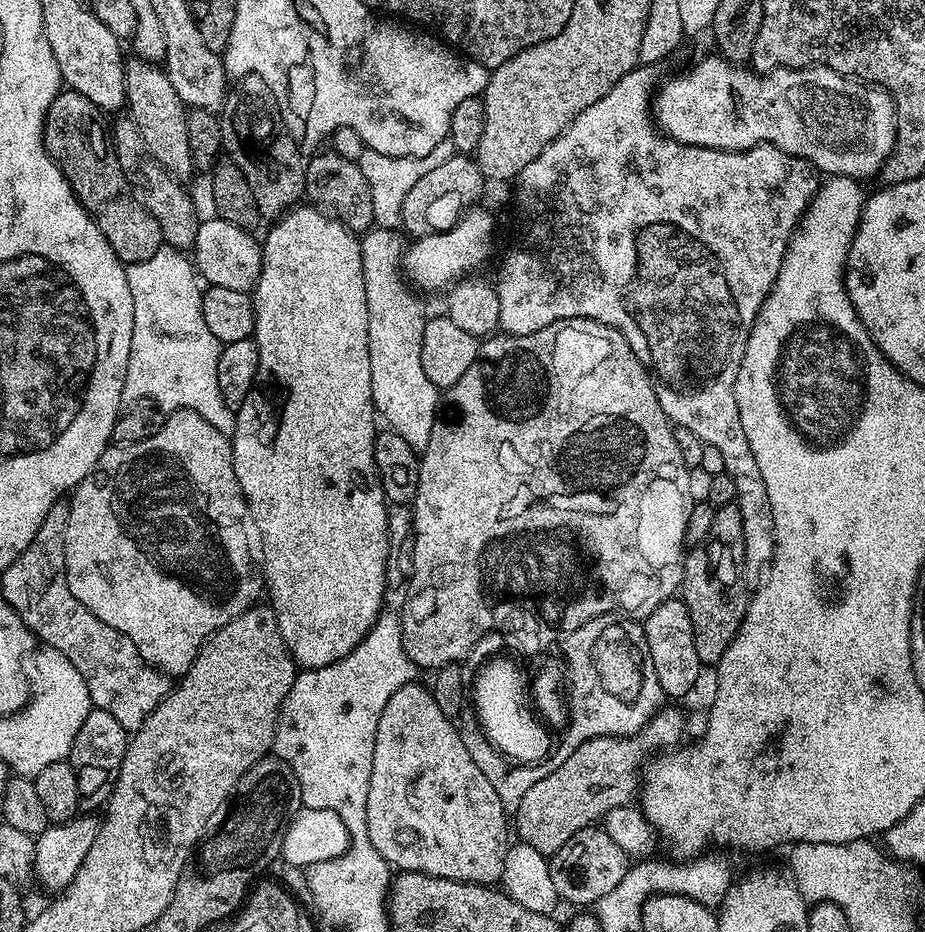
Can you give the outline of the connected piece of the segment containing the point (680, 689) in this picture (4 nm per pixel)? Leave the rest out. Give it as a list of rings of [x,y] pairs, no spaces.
[[[673,598],[662,602],[658,610],[647,613],[643,617],[646,646],[650,646],[650,662],[654,662],[654,674],[658,674],[658,686],[662,686],[665,697],[684,696],[700,680],[702,665],[698,658],[698,650],[694,650],[694,626],[690,622],[690,610],[686,610],[683,599]]]

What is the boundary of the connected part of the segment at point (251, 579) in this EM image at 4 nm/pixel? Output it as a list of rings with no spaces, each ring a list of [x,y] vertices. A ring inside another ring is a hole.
[[[180,408],[180,409],[179,409],[179,410],[178,410],[178,411],[177,411],[177,412],[169,412],[169,413],[167,413],[167,415],[165,415],[165,418],[164,418],[164,425],[162,425],[162,426],[161,426],[161,428],[160,428],[160,429],[159,429],[159,430],[158,430],[158,434],[154,434],[154,435],[153,435],[153,436],[151,436],[151,437],[150,437],[150,438],[146,438],[146,439],[145,439],[145,440],[143,440],[143,441],[142,441],[142,442],[134,442],[134,443],[133,443],[133,444],[117,444],[117,445],[115,445],[115,446],[110,446],[110,447],[108,447],[108,449],[107,449],[107,450],[105,450],[105,452],[104,452],[104,453],[103,453],[103,454],[102,454],[102,458],[98,458],[98,462],[94,462],[94,470],[90,470],[90,474],[86,474],[86,478],[82,478],[82,482],[81,482],[81,483],[80,483],[80,485],[79,485],[79,486],[78,486],[78,487],[76,487],[76,488],[73,488],[73,489],[72,489],[72,491],[71,491],[71,493],[70,493],[70,507],[69,507],[69,510],[68,510],[68,525],[67,525],[67,526],[66,526],[66,534],[65,534],[65,535],[64,535],[64,565],[65,565],[65,566],[66,566],[66,578],[67,578],[67,579],[68,579],[68,585],[69,585],[69,586],[70,586],[70,590],[71,590],[71,591],[72,591],[72,593],[73,593],[73,594],[74,594],[74,598],[78,598],[78,602],[82,602],[82,606],[86,606],[86,610],[90,610],[90,614],[94,614],[94,618],[102,618],[102,622],[106,622],[106,626],[114,626],[114,630],[118,630],[118,631],[119,631],[119,632],[121,632],[121,633],[122,633],[122,634],[126,634],[126,638],[130,638],[130,642],[134,642],[134,646],[138,646],[138,654],[139,654],[139,655],[140,655],[140,656],[141,656],[141,658],[142,658],[142,659],[144,659],[144,660],[145,660],[145,661],[146,661],[146,663],[147,663],[147,664],[150,664],[150,665],[152,665],[152,667],[153,667],[153,668],[155,668],[155,669],[157,669],[157,670],[159,670],[159,671],[160,671],[160,672],[161,672],[161,673],[164,673],[164,672],[169,672],[169,674],[170,674],[170,675],[172,675],[172,676],[173,676],[173,678],[179,678],[179,677],[182,677],[182,676],[185,676],[185,674],[187,674],[187,672],[188,672],[188,671],[189,671],[189,670],[190,670],[190,666],[191,666],[191,665],[192,665],[192,663],[193,663],[193,662],[194,662],[194,658],[195,658],[195,657],[196,657],[196,655],[198,655],[198,653],[199,653],[199,652],[200,652],[200,647],[201,647],[201,646],[202,646],[202,645],[203,645],[203,644],[204,644],[204,641],[205,641],[205,640],[207,640],[207,639],[208,639],[208,637],[210,637],[210,636],[213,636],[213,635],[214,635],[214,634],[215,634],[215,632],[217,632],[217,631],[218,631],[218,629],[220,629],[220,628],[221,628],[221,627],[222,627],[222,626],[226,626],[226,625],[227,625],[227,624],[229,624],[229,622],[231,622],[231,621],[232,621],[232,620],[233,620],[233,619],[234,619],[234,618],[238,618],[238,614],[242,614],[242,613],[243,613],[243,612],[244,612],[244,611],[245,611],[245,610],[246,610],[246,609],[247,609],[247,608],[251,608],[251,607],[253,607],[253,605],[255,605],[255,604],[256,604],[256,603],[257,603],[257,600],[256,600],[256,595],[258,595],[258,594],[259,594],[259,592],[260,592],[260,595],[261,595],[261,592],[262,592],[262,580],[261,580],[261,577],[260,577],[260,576],[259,576],[259,575],[258,575],[258,568],[257,568],[257,565],[256,565],[256,568],[255,568],[255,566],[254,566],[254,565],[252,565],[252,552],[253,552],[253,556],[254,556],[254,548],[253,548],[253,545],[252,545],[252,548],[251,548],[251,546],[250,546],[250,545],[248,545],[248,532],[247,532],[247,530],[246,530],[246,529],[244,529],[244,520],[245,520],[245,524],[246,524],[246,517],[247,517],[247,516],[248,516],[248,503],[246,503],[246,502],[245,502],[245,501],[244,501],[244,495],[243,495],[243,494],[242,494],[242,490],[241,490],[241,489],[240,489],[240,488],[238,488],[238,478],[237,478],[237,477],[236,477],[236,475],[235,475],[235,474],[234,474],[234,458],[233,458],[233,457],[232,457],[232,441],[231,441],[231,439],[229,439],[229,437],[226,437],[226,436],[223,436],[223,434],[222,434],[222,433],[221,433],[221,432],[219,432],[219,431],[218,431],[218,430],[214,430],[214,426],[210,426],[210,422],[206,422],[206,418],[202,418],[202,414],[198,414],[198,413],[197,413],[197,412],[195,412],[195,411],[194,411],[194,410],[186,410],[186,409],[185,409],[185,408]],[[228,484],[229,484],[229,488],[230,488],[230,489],[231,489],[231,491],[232,491],[232,512],[224,512],[224,511],[226,511],[226,510],[227,510],[227,508],[228,508]]]

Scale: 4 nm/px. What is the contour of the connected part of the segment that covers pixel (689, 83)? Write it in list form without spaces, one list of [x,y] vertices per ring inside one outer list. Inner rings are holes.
[[[711,54],[705,60],[697,62],[693,68],[688,68],[685,72],[677,74],[673,80],[668,80],[659,85],[654,96],[654,123],[672,140],[677,140],[679,144],[693,144],[699,148],[713,148],[723,152],[747,152],[750,148],[757,146],[771,146],[781,148],[788,156],[801,156],[802,159],[811,163],[817,173],[827,174],[829,177],[850,176],[853,178],[865,178],[881,171],[887,164],[890,154],[896,148],[896,103],[892,101],[892,95],[885,88],[873,86],[868,82],[861,82],[851,76],[843,76],[840,72],[835,72],[829,68],[813,66],[811,68],[774,68],[761,74],[748,66],[737,66],[719,55]]]

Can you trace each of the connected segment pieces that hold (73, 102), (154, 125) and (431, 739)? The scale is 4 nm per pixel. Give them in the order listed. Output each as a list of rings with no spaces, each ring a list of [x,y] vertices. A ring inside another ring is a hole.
[[[61,90],[54,102],[50,102],[50,110],[44,119],[44,148],[62,170],[72,192],[92,216],[98,230],[102,230],[106,242],[110,242],[117,258],[126,266],[146,262],[146,258],[158,254],[162,246],[160,227],[154,214],[150,214],[150,210],[146,210],[146,206],[142,206],[142,202],[134,198],[134,190],[130,190],[130,182],[126,182],[126,174],[122,174],[122,166],[118,166],[118,158],[112,149],[109,121],[104,119],[105,113],[98,106],[94,106],[90,98],[71,90]]]
[[[132,58],[127,61],[124,77],[128,87],[126,112],[138,126],[138,134],[142,134],[146,142],[146,150],[154,154],[156,161],[170,175],[177,178],[193,175],[194,169],[187,133],[189,109],[178,98],[167,71],[159,63]]]
[[[413,682],[394,690],[390,694],[390,702],[382,710],[382,718],[378,718],[378,734],[374,742],[374,758],[372,759],[372,769],[370,770],[370,782],[368,783],[368,793],[366,794],[366,830],[374,850],[386,858],[386,862],[393,869],[400,872],[421,872],[430,874],[438,878],[450,878],[451,880],[460,880],[463,884],[486,884],[495,885],[502,874],[504,859],[510,847],[508,832],[510,836],[510,816],[502,806],[502,798],[498,798],[494,786],[486,782],[486,774],[478,770],[478,766],[470,759],[470,753],[467,752],[466,746],[462,746],[460,729],[447,716],[442,714],[438,702],[434,702],[431,687],[424,688],[419,682]]]

